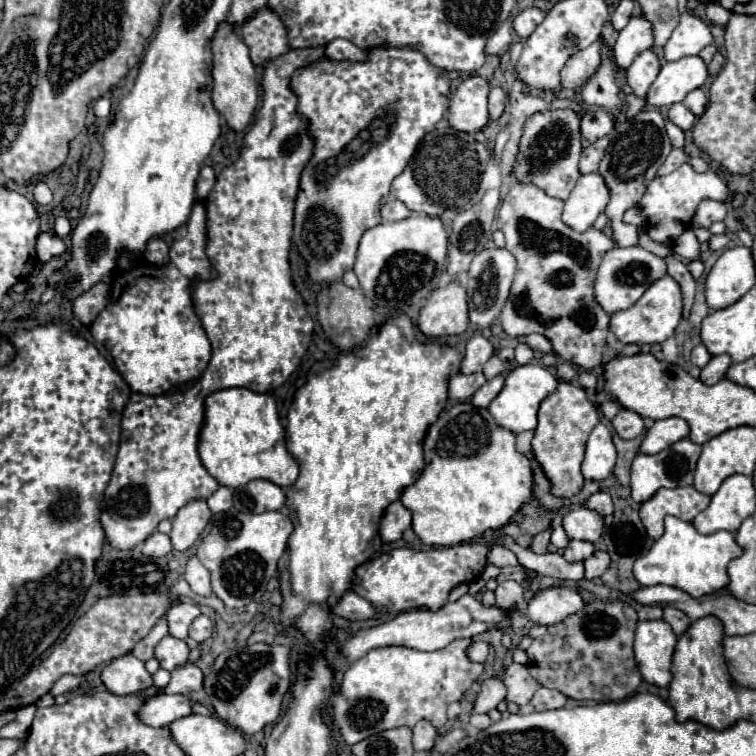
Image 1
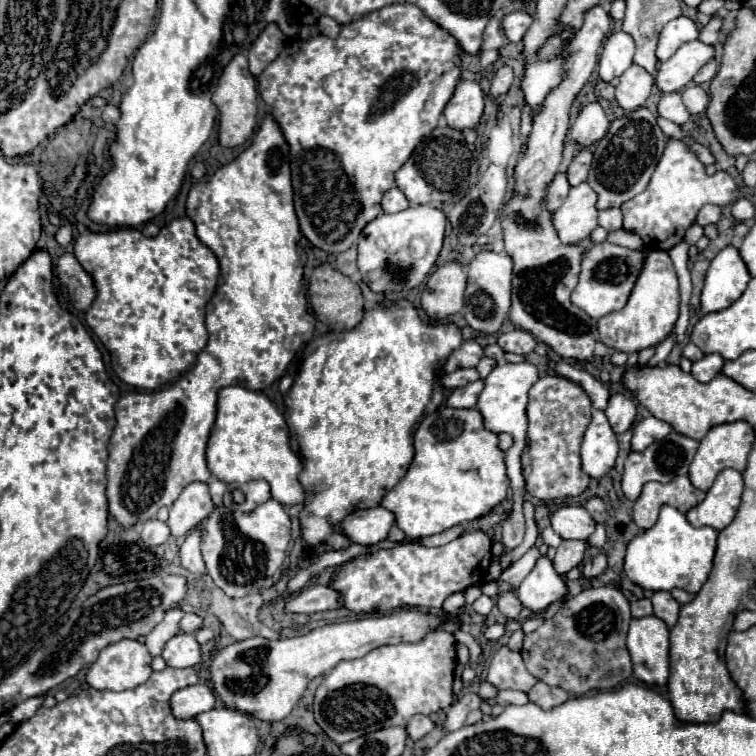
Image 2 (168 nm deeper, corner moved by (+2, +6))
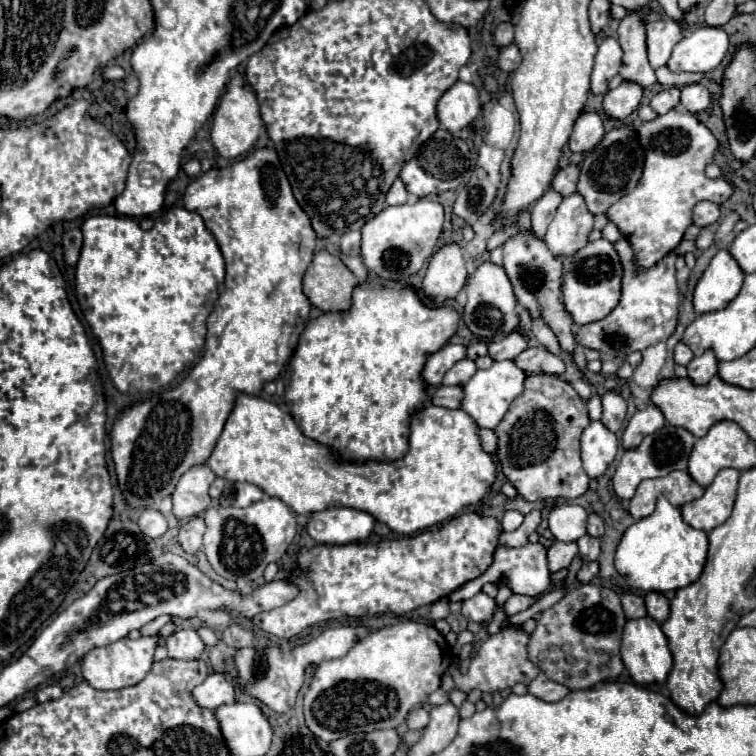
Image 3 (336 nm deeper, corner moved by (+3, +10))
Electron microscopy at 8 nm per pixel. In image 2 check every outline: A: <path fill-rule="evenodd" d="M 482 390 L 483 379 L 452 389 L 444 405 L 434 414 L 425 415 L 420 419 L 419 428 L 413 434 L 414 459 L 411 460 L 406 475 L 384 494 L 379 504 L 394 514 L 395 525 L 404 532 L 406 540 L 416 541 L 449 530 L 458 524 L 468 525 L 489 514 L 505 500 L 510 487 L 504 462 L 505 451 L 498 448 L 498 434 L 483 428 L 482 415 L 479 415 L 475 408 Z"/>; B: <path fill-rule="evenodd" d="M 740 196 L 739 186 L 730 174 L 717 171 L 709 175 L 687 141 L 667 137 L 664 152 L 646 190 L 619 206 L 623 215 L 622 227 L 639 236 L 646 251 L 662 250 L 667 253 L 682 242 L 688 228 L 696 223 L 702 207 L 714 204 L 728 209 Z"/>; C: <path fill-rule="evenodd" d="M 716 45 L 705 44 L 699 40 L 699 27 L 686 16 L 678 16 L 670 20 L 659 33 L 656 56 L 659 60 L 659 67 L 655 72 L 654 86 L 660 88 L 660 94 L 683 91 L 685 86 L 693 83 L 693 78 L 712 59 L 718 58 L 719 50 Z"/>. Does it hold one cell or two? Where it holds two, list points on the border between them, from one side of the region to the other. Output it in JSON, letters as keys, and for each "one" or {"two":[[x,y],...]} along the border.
{"A":{"two":[[444,405],[456,408],[474,408]]},"B":"one","C":{"two":[[698,39],[686,41],[665,62],[659,63]]}}

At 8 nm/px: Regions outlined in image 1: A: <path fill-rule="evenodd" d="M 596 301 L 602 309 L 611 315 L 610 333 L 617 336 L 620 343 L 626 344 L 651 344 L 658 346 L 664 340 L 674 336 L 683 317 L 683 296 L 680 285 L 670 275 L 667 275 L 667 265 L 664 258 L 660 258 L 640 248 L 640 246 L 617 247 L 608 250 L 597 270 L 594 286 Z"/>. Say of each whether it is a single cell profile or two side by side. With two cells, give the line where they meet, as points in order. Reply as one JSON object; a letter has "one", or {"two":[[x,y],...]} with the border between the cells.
{"A":{"two":[[667,275],[656,279],[632,305],[610,314]]}}

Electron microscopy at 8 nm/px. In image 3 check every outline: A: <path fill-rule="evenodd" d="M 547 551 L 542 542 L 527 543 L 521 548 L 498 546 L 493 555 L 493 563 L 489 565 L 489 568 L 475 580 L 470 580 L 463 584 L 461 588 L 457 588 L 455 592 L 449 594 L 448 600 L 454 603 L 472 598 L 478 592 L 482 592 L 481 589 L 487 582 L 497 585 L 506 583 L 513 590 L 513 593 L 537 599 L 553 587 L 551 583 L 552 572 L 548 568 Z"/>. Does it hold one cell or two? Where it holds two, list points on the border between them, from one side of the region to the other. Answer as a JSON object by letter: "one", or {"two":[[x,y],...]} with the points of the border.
{"A":"one"}

